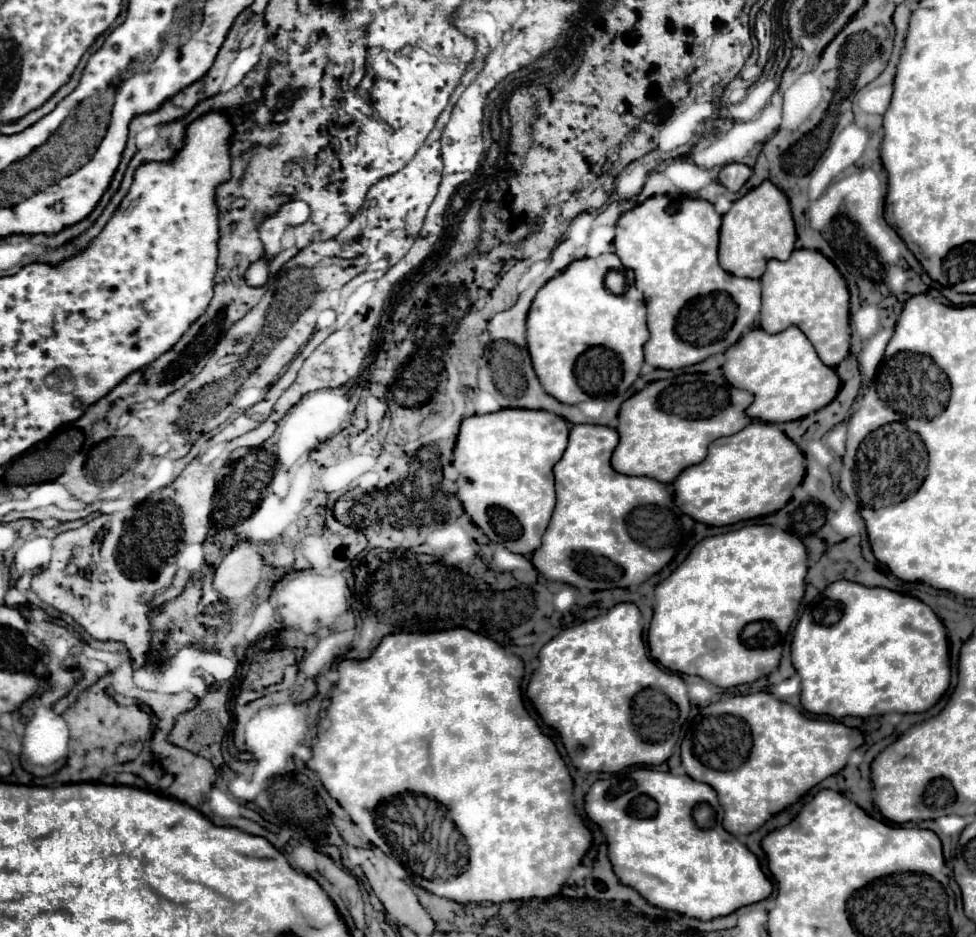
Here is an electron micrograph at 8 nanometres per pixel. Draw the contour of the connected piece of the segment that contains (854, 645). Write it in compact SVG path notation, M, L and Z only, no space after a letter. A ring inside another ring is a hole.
M849 580L833 582L807 606L793 632L791 658L801 676L801 702L813 714L831 718L881 716L887 712L925 712L933 708L949 688L949 640L937 614L913 596L903 596L887 588L867 588Z

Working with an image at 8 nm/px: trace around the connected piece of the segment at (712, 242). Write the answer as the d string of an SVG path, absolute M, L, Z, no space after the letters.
M653 196L623 214L617 222L613 246L623 266L635 272L635 284L645 296L647 328L651 332L645 344L645 362L653 368L681 370L711 356L725 354L727 348L735 346L739 338L755 326L761 310L761 284L759 280L731 276L719 266L719 230L721 216L713 204L687 196Z

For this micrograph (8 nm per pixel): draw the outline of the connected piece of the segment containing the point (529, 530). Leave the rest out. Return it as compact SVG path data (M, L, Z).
M505 408L485 416L469 416L461 422L459 438L453 452L453 466L459 472L457 496L473 522L497 544L503 544L515 554L531 556L539 548L543 532L555 508L555 478L553 466L561 460L569 440L569 424L551 412Z

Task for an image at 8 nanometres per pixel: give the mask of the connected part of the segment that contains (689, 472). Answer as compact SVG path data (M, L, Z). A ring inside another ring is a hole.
M753 420L741 432L711 442L707 458L701 464L683 470L673 482L673 488L677 506L697 522L709 526L731 526L743 520L775 514L793 498L793 488L797 488L803 482L803 478L805 478L805 456L801 448L791 438L787 438L787 434L777 424L763 424Z

